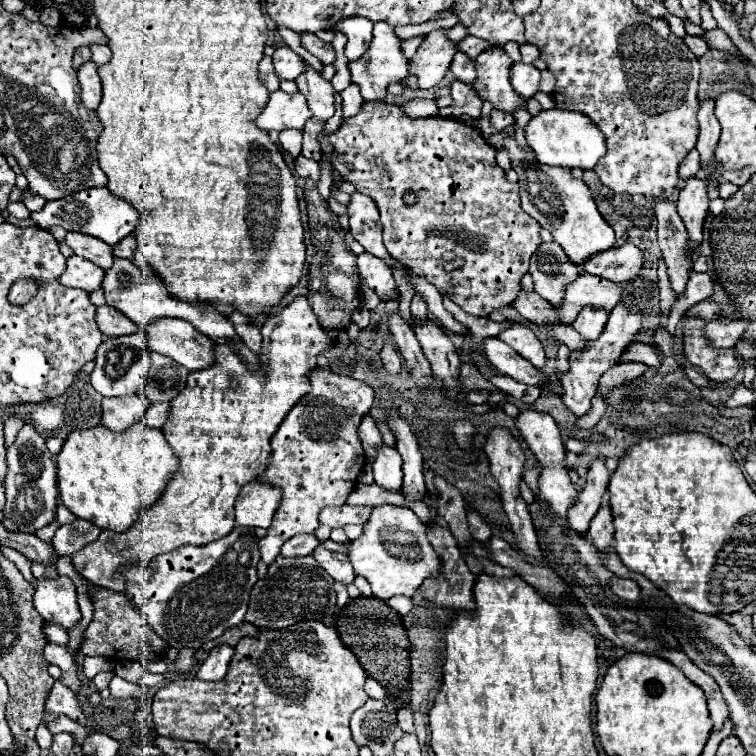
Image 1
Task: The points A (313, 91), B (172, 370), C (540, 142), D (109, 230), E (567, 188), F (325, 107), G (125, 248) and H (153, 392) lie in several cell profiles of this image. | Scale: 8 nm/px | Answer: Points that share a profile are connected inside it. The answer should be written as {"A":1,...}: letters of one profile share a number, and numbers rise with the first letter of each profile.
{"A":1,"B":2,"C":3,"D":4,"E":5,"F":1,"G":6,"H":2}

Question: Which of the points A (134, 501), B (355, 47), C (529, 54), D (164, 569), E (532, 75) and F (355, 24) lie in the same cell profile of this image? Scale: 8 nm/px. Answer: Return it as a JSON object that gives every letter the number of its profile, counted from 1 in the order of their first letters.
{"A":1,"B":2,"C":3,"D":4,"E":5,"F":2}

